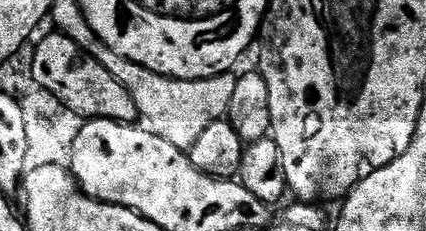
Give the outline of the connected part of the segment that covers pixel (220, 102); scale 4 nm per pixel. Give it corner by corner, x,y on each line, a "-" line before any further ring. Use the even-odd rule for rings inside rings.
141,68
139,72
134,97
147,106
149,126
183,149
192,143
197,144
208,125
229,112
239,80
230,71
206,79
175,79
151,68

